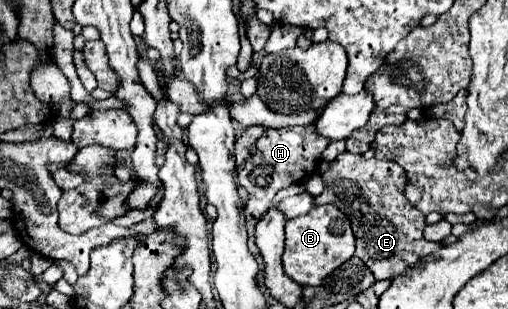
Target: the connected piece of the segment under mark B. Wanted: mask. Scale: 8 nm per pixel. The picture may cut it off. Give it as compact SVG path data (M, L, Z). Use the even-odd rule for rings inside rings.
M315 205L307 215L295 217L285 225L285 253L283 267L285 273L299 285L321 285L321 281L351 259L355 253L355 237L349 219L335 205Z

